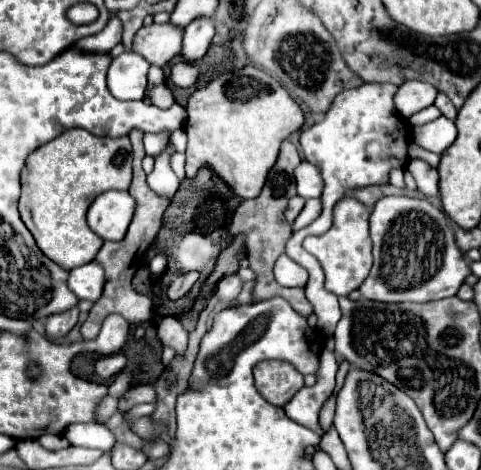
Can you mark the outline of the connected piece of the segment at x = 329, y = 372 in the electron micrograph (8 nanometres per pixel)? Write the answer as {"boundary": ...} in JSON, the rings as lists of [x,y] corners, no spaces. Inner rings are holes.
{"boundary":[[[323,350],[321,354],[321,366],[319,366],[319,380],[313,388],[301,388],[285,406],[285,414],[315,430],[317,434],[321,434],[321,428],[319,428],[319,410],[321,406],[325,404],[325,400],[331,396],[333,388],[335,388],[335,374],[337,374],[337,368],[339,368],[339,362],[337,362],[337,356],[335,352],[331,350]]]}

